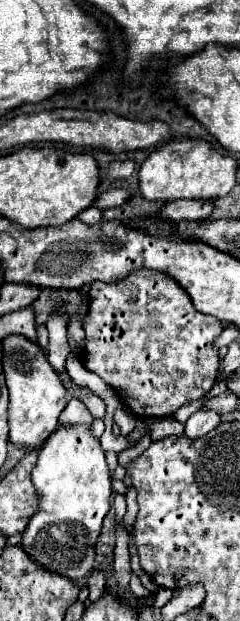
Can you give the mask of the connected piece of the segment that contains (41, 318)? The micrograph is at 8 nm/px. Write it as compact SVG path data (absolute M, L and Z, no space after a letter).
M40 288L40 296L30 304L36 316L36 326L46 324L54 312L68 314L72 320L74 316L80 318L80 322L88 314L88 304L84 300L82 290L68 290L68 288Z

